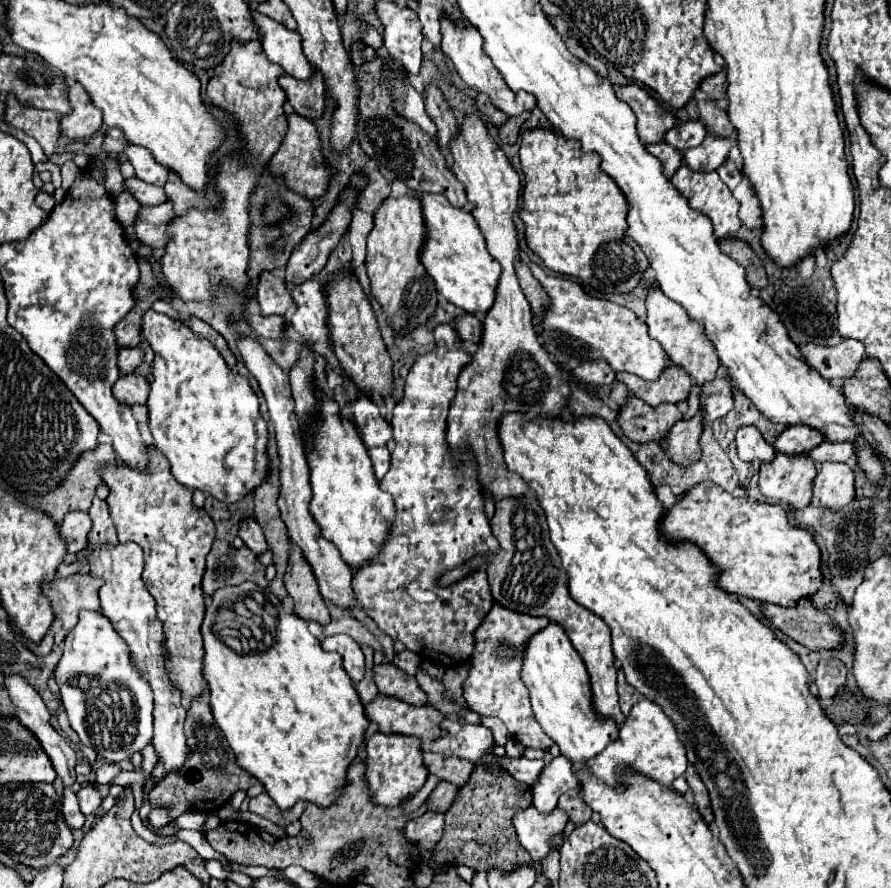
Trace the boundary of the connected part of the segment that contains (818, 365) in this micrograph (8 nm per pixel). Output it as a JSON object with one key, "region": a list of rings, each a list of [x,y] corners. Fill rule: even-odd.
{"region":[[[845,339],[837,347],[821,347],[821,345],[799,345],[801,355],[807,365],[817,369],[821,377],[827,381],[843,381],[851,377],[865,355],[863,345],[857,339]]]}

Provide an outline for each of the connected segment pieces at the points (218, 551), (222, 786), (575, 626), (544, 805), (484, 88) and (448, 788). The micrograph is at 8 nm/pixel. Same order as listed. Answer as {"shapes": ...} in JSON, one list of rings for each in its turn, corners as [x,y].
{"shapes":[[[[215,539],[203,575],[205,597],[213,597],[213,593],[225,585],[241,585],[243,581],[253,581],[265,589],[269,585],[265,565],[261,565],[257,555],[249,553],[247,547],[235,549],[231,543]]],[[[197,697],[197,701],[191,701],[191,707],[187,709],[185,719],[185,737],[189,745],[189,757],[185,759],[185,765],[177,769],[177,773],[171,773],[165,777],[157,787],[149,793],[151,807],[165,807],[169,811],[169,819],[175,821],[185,811],[199,811],[199,813],[213,813],[219,811],[235,791],[249,789],[257,783],[257,779],[243,771],[235,763],[235,755],[231,747],[227,745],[221,729],[217,727],[211,707],[207,699]]],[[[527,493],[527,497],[511,497],[505,501],[497,501],[497,511],[493,515],[491,529],[493,535],[499,541],[497,555],[491,557],[487,563],[487,557],[477,555],[475,559],[469,559],[465,565],[459,565],[457,569],[445,571],[437,585],[449,587],[471,573],[485,567],[489,589],[493,595],[493,601],[501,607],[507,607],[511,611],[529,613],[529,615],[545,615],[551,621],[559,623],[567,637],[571,639],[575,651],[581,655],[589,677],[591,677],[591,689],[593,689],[593,705],[595,711],[603,717],[613,717],[621,728],[626,720],[625,715],[619,711],[619,699],[617,699],[617,669],[613,665],[613,649],[611,649],[611,633],[605,621],[591,613],[589,609],[583,609],[573,601],[569,595],[569,575],[565,573],[559,553],[553,547],[549,539],[549,527],[545,523],[545,513],[533,493]]],[[[559,755],[551,763],[547,763],[545,769],[541,769],[537,785],[533,785],[531,789],[533,789],[533,805],[539,811],[549,813],[557,807],[559,795],[563,795],[569,789],[579,789],[579,781],[573,775],[571,763],[563,755]]],[[[441,17],[441,35],[443,35],[441,49],[455,63],[461,79],[469,87],[473,87],[481,93],[487,93],[495,107],[499,107],[501,111],[505,111],[511,117],[511,115],[521,115],[525,110],[531,111],[536,106],[536,98],[532,94],[525,93],[525,91],[515,93],[505,85],[501,73],[495,69],[493,61],[483,53],[483,39],[471,23],[467,23],[465,19],[457,21],[457,19],[451,19],[451,17]]],[[[441,781],[441,783],[435,787],[435,791],[431,793],[429,809],[431,809],[431,811],[441,811],[441,813],[445,813],[445,811],[453,805],[453,801],[455,801],[455,797],[457,797],[457,789],[459,789],[459,787]]]]}

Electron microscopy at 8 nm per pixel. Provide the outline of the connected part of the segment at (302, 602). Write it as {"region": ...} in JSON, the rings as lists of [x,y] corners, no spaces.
{"region":[[[293,545],[287,573],[285,573],[285,589],[293,599],[293,613],[305,621],[317,621],[319,625],[329,623],[329,611],[319,595],[317,581],[309,563],[305,563],[301,549]]]}

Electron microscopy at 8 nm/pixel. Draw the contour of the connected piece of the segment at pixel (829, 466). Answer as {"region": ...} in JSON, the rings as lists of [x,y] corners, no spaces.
{"region":[[[825,463],[817,465],[817,477],[813,485],[813,495],[823,509],[837,511],[853,501],[853,469],[847,463]]]}

